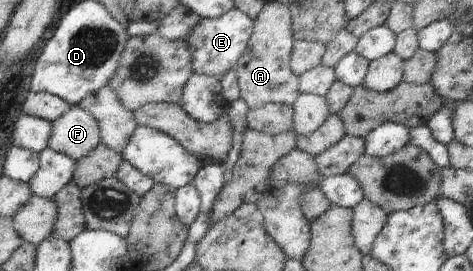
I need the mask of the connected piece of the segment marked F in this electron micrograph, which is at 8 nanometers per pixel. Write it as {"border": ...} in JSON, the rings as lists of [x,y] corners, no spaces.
{"border":[[[71,106],[52,123],[48,147],[79,161],[101,144],[97,120],[81,106]]]}

